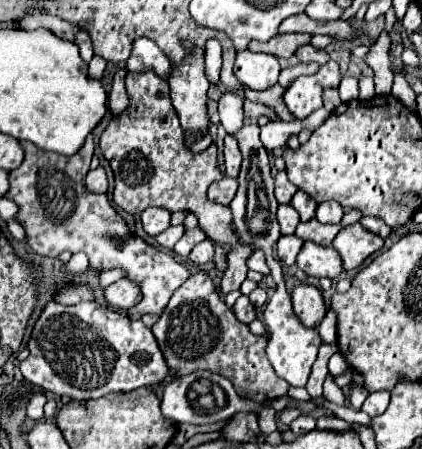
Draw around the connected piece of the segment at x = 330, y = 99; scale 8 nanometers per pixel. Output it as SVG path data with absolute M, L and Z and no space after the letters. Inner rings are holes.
M327 89L323 92L323 106L331 113L342 103L337 89Z

